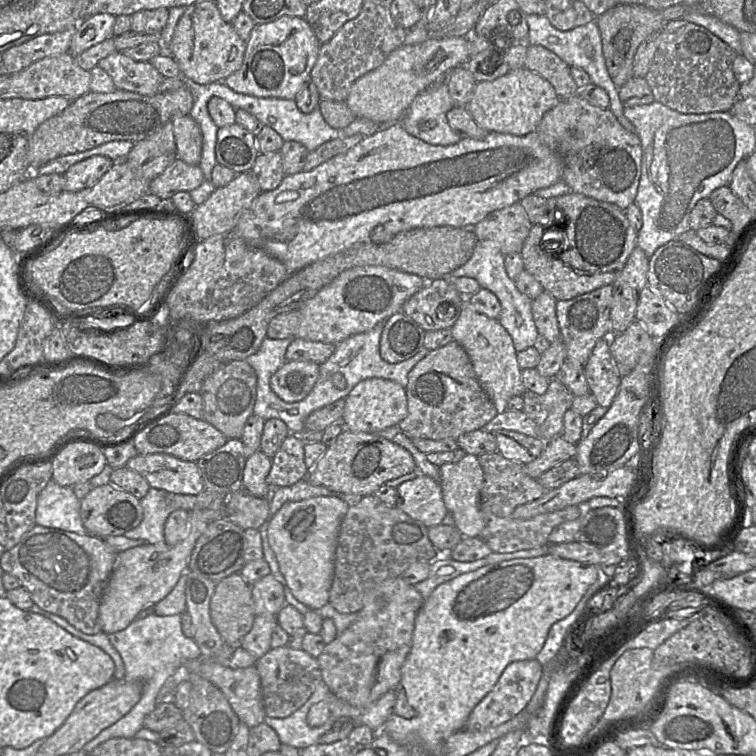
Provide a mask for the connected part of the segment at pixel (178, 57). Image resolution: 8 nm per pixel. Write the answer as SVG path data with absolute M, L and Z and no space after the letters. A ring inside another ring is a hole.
M198 1L187 6L171 41L171 55L178 64L180 74L201 85L224 81L240 69L245 51L246 41L239 36L232 23L224 21L215 1Z

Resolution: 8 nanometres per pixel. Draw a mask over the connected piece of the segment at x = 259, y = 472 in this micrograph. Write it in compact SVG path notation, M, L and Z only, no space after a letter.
M260 450L248 455L243 472L243 489L258 498L270 498L272 487L267 483L267 476L272 460Z

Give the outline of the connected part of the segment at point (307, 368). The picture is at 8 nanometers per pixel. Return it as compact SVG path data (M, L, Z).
M286 361L271 377L273 392L283 401L303 400L319 377L320 365L310 361Z

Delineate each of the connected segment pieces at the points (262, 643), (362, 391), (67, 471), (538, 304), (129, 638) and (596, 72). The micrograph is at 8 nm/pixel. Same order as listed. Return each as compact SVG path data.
M260 614L254 619L251 630L241 639L240 645L257 659L263 657L271 649L271 637L277 625L273 614Z
M371 378L358 383L345 397L345 407L341 423L345 430L374 434L380 430L399 426L408 415L408 402L405 387L400 384Z
M85 442L69 445L52 463L52 480L62 487L89 481L107 464L104 449Z
M546 291L532 301L532 314L538 333L550 343L560 338L556 303L557 300Z
M149 615L141 620L133 621L124 630L110 634L109 640L123 659L125 666L123 680L141 683L142 696L125 716L84 745L82 750L88 754L111 738L135 737L136 733L144 727L145 717L158 705L158 694L164 683L171 677L178 677L180 668L186 661L202 655L194 640L183 634L180 615Z
M530 14L526 16L528 25L528 45L540 45L555 53L559 58L566 62L570 67L584 70L590 77L590 82L603 88L610 100L609 109L616 116L620 124L628 131L636 133L636 128L625 118L623 110L625 106L619 98L619 87L612 81L603 56L602 41L599 28L595 21L583 26L578 26L571 30L560 31L549 22L545 15Z

